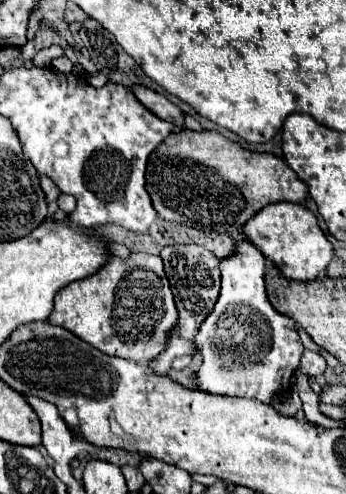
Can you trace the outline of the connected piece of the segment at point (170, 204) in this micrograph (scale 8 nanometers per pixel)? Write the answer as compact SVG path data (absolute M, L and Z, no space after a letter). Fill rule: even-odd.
M190 129L172 131L152 151L146 191L162 219L232 237L240 233L238 223L246 223L266 205L276 201L304 203L308 197L306 183L280 157L248 151L218 131Z

